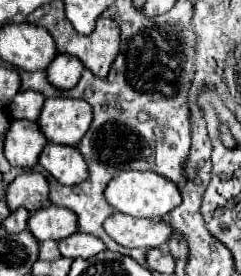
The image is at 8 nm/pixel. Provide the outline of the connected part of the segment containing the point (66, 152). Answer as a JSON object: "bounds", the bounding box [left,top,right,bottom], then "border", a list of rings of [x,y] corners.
{"bounds":[38,143,86,185],"border":[[[48,143],[42,149],[38,163],[60,185],[78,185],[78,181],[86,179],[86,163],[82,161],[82,155],[78,155],[76,147]]]}

